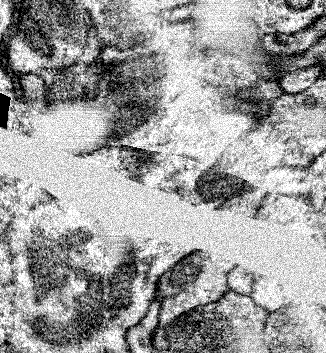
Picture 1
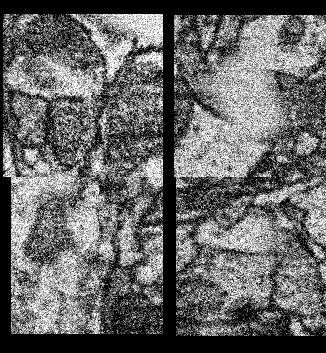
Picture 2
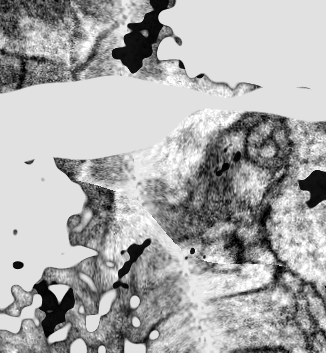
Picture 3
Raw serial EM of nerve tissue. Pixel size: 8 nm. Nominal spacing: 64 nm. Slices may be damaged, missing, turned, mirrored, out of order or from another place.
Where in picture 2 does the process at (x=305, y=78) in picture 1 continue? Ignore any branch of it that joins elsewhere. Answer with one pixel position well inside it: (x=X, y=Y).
(x=306, y=142)

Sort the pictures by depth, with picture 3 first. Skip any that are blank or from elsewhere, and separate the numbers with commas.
3, 2, 1

